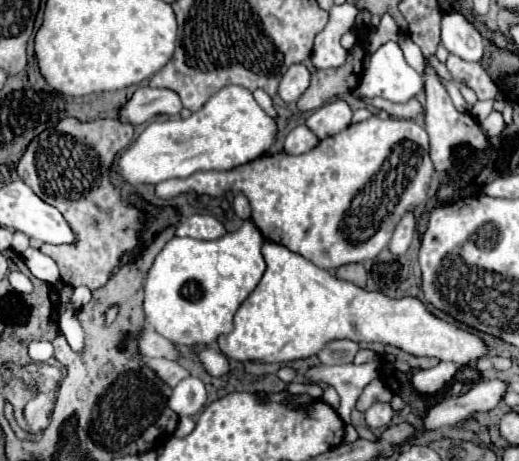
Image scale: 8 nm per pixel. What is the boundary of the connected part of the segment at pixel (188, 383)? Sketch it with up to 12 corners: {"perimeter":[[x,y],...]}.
{"perimeter":[[182,379],[170,397],[170,409],[194,417],[206,405],[204,383]]}

